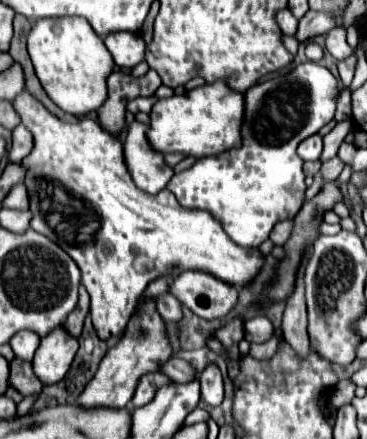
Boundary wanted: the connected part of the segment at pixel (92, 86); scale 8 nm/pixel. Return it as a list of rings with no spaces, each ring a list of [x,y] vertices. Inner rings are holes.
[[[62,16],[34,22],[28,34],[28,54],[48,98],[64,112],[86,116],[106,102],[106,80],[114,70],[114,60],[86,18]]]

